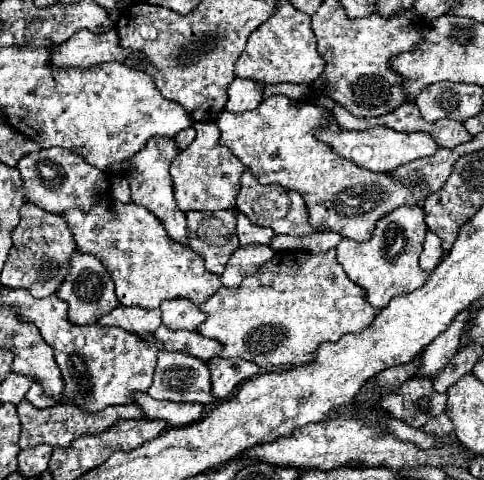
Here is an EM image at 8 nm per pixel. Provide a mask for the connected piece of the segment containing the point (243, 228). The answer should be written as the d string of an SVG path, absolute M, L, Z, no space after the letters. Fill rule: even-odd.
M237 212L237 238L241 246L247 244L269 244L273 238L273 230L265 226L255 226L245 214Z

